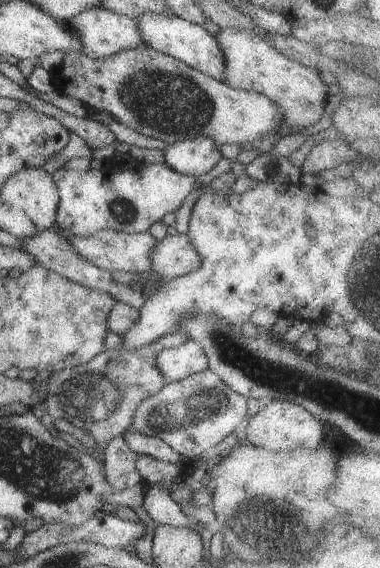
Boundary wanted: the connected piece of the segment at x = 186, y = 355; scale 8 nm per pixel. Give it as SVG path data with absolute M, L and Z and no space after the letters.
M187 341L158 353L156 365L168 383L208 369L208 358L198 342Z

